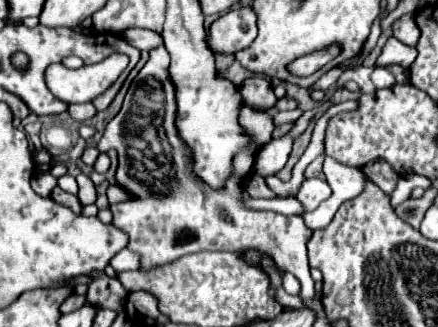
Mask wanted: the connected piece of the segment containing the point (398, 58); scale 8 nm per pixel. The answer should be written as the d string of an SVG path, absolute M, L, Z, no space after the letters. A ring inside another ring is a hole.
M388 38L388 42L384 44L384 48L376 60L375 67L398 64L402 68L408 68L410 62L414 62L414 60L416 60L416 50L412 46L406 46L396 38Z

